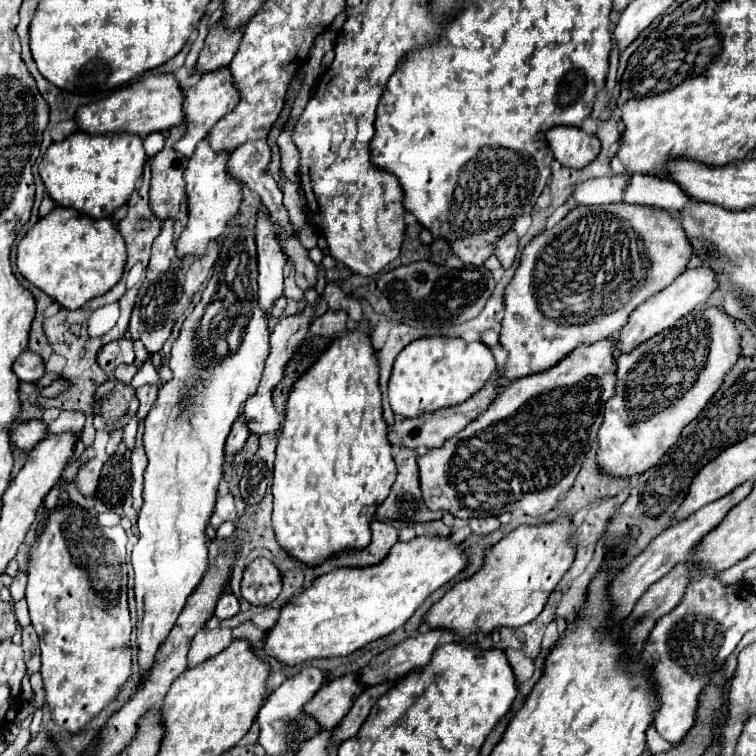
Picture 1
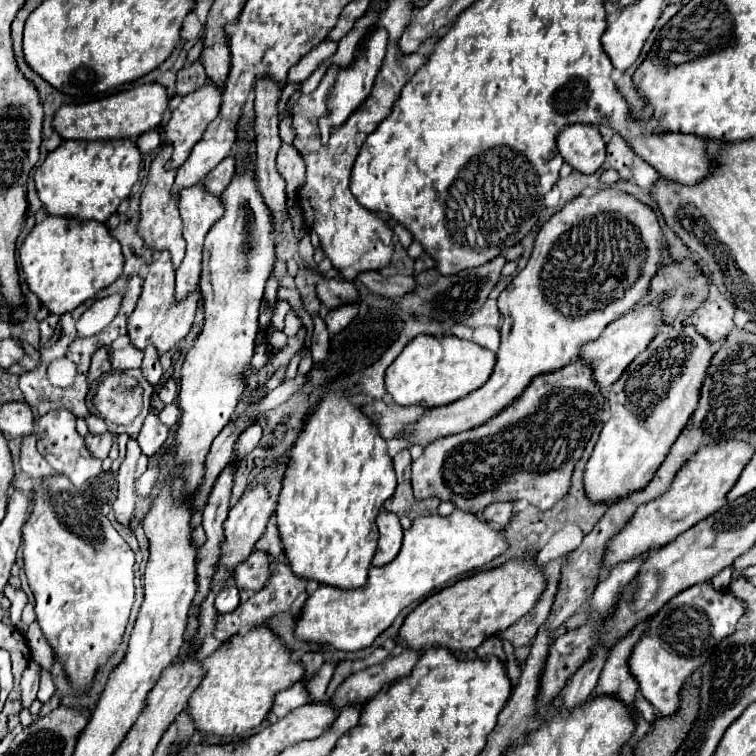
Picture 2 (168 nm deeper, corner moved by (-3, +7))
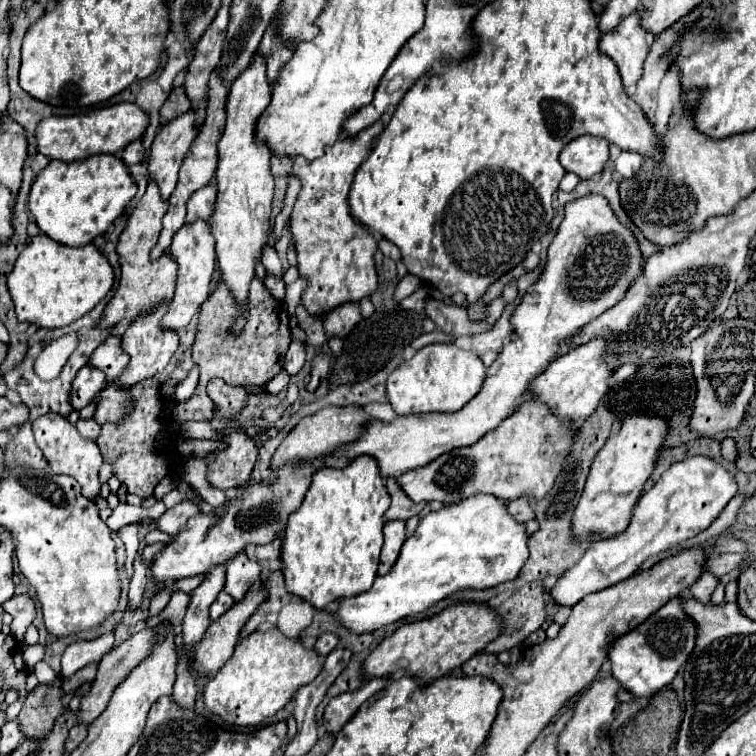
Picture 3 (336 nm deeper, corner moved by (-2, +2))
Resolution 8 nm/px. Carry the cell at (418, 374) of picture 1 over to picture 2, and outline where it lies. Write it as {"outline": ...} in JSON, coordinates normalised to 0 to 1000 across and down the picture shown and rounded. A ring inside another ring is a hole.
{"outline":[[[550,444],[511,489],[511,516],[529,537],[590,537],[640,511],[653,489],[656,468],[603,444]]]}

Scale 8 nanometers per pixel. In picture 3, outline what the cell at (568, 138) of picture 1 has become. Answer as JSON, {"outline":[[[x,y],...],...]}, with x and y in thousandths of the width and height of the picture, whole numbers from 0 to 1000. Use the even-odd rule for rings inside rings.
{"outline":[[[769,179],[742,200],[742,218],[747,226],[769,237],[782,237],[795,229],[806,210],[806,189],[795,181]]]}

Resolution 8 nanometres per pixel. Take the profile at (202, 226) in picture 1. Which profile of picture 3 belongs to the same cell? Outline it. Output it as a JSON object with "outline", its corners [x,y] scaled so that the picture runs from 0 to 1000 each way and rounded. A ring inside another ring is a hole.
{"outline":[[[261,290],[255,295],[245,295],[231,308],[224,329],[237,348],[237,358],[234,358],[234,382],[231,382],[231,390],[224,401],[224,411],[213,422],[213,430],[218,435],[237,435],[237,433],[242,433],[253,425],[258,411],[276,393],[276,374],[279,374],[279,366],[282,366],[282,358],[284,358],[287,337],[284,337],[282,313],[276,313],[276,300],[269,290]]]}

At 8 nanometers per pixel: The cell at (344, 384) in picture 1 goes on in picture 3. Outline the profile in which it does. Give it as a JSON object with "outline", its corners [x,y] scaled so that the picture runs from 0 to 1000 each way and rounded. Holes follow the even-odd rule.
{"outline":[[[475,602],[456,618],[419,620],[398,671],[382,681],[374,708],[372,742],[382,784],[401,790],[417,806],[430,806],[448,790],[483,784],[499,761],[507,679],[515,665],[501,612],[488,602]]]}

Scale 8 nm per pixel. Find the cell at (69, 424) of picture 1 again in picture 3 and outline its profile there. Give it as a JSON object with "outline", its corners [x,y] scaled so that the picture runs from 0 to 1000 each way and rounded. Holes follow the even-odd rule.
{"outline":[[[65,546],[52,552],[44,560],[44,573],[46,573],[46,583],[52,589],[52,594],[57,597],[65,618],[70,626],[83,626],[83,628],[94,628],[104,642],[107,642],[107,652],[112,652],[112,657],[123,660],[131,647],[131,620],[136,615],[136,602],[128,591],[128,586],[123,583],[112,583],[110,578],[104,578],[102,565],[94,562],[89,557],[89,552],[81,552],[75,546]]]}

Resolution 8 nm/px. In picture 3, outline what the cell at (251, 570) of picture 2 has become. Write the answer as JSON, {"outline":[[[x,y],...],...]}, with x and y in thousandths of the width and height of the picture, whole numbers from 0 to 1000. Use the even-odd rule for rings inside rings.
{"outline":[[[313,731],[298,747],[300,747],[298,782],[311,795],[319,795],[332,776],[343,774],[343,769],[345,769],[345,747],[340,742],[332,742],[324,731]]]}

